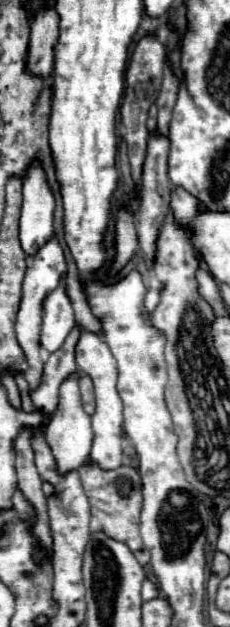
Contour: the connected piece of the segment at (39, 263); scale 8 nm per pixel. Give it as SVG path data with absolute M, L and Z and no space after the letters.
M52 237L32 259L28 259L28 269L26 277L22 283L22 301L20 301L20 311L16 317L16 339L24 351L24 361L26 361L26 371L24 379L28 381L30 389L36 389L40 385L42 377L42 357L40 357L40 325L42 325L42 303L50 291L54 291L62 275L66 273L66 259L62 253L62 247L58 245L56 237Z

